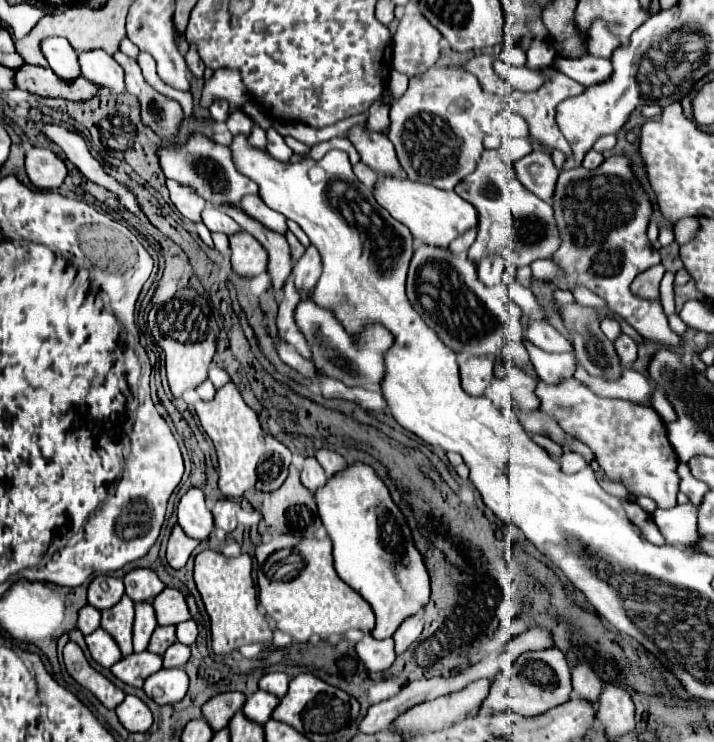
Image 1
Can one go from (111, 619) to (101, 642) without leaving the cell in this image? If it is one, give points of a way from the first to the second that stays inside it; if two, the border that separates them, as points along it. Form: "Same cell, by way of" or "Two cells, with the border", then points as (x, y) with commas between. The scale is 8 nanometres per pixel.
Two cells, with the border (101, 627), (104, 630), (106, 630), (106, 632), (110, 634), (110, 636), (114, 638), (114, 640), (118, 643), (119, 649), (122, 651), (123, 656)

